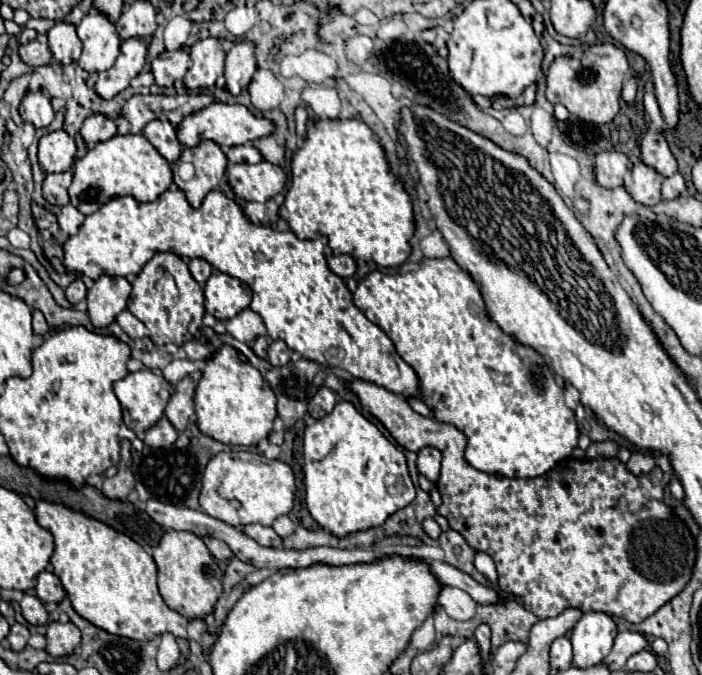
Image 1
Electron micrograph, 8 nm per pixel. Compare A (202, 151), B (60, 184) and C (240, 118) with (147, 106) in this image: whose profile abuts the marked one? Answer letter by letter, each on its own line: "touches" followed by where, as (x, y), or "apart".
A: apart
B: apart
C: touches (197, 112)

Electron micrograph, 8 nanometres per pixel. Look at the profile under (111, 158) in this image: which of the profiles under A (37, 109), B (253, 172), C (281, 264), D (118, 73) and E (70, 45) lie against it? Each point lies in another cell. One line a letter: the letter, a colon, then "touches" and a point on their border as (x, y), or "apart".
A: apart
B: apart
C: touches (130, 196)
D: apart
E: apart

